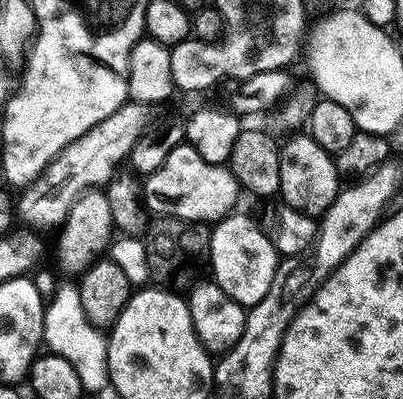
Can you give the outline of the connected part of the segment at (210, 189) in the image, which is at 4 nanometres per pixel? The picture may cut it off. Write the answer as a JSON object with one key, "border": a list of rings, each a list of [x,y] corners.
{"border":[[[186,143],[173,147],[169,159],[165,159],[165,163],[157,167],[157,171],[146,174],[142,187],[143,203],[152,214],[161,217],[180,217],[186,221],[200,223],[216,223],[222,220],[236,208],[234,205],[238,203],[239,193],[241,194],[239,181],[231,174],[227,165],[205,163],[205,159],[201,159],[201,155],[197,155],[197,151],[193,151],[193,147]]]}

